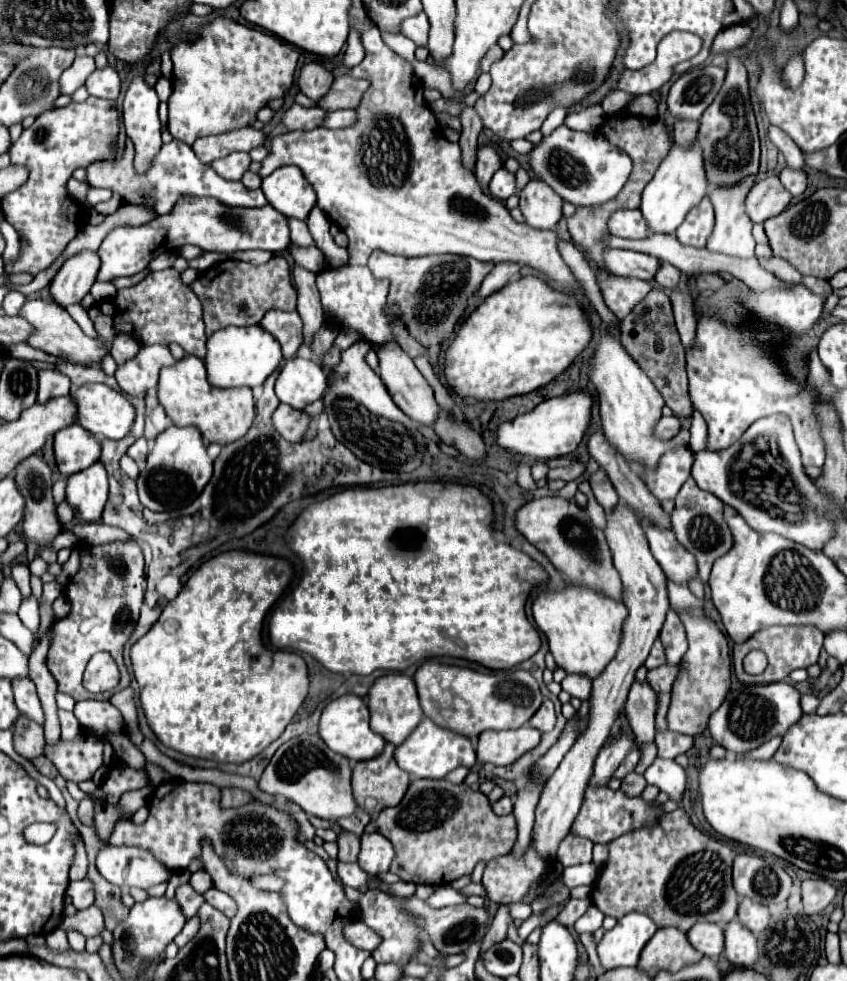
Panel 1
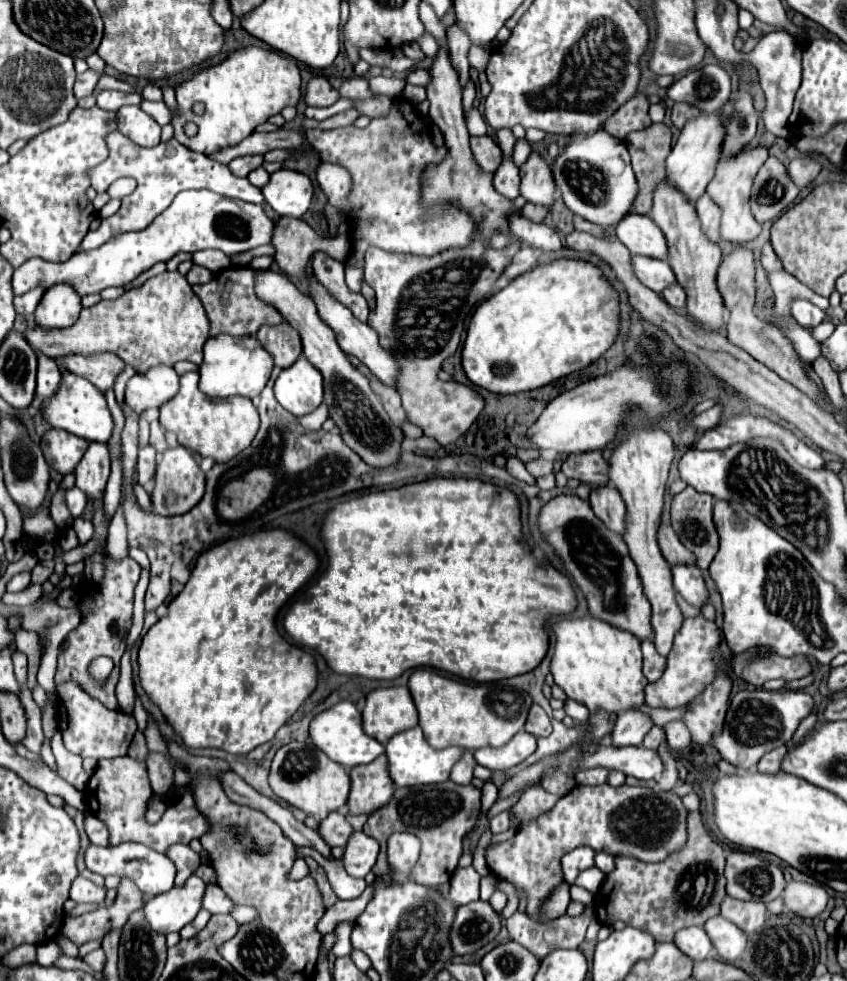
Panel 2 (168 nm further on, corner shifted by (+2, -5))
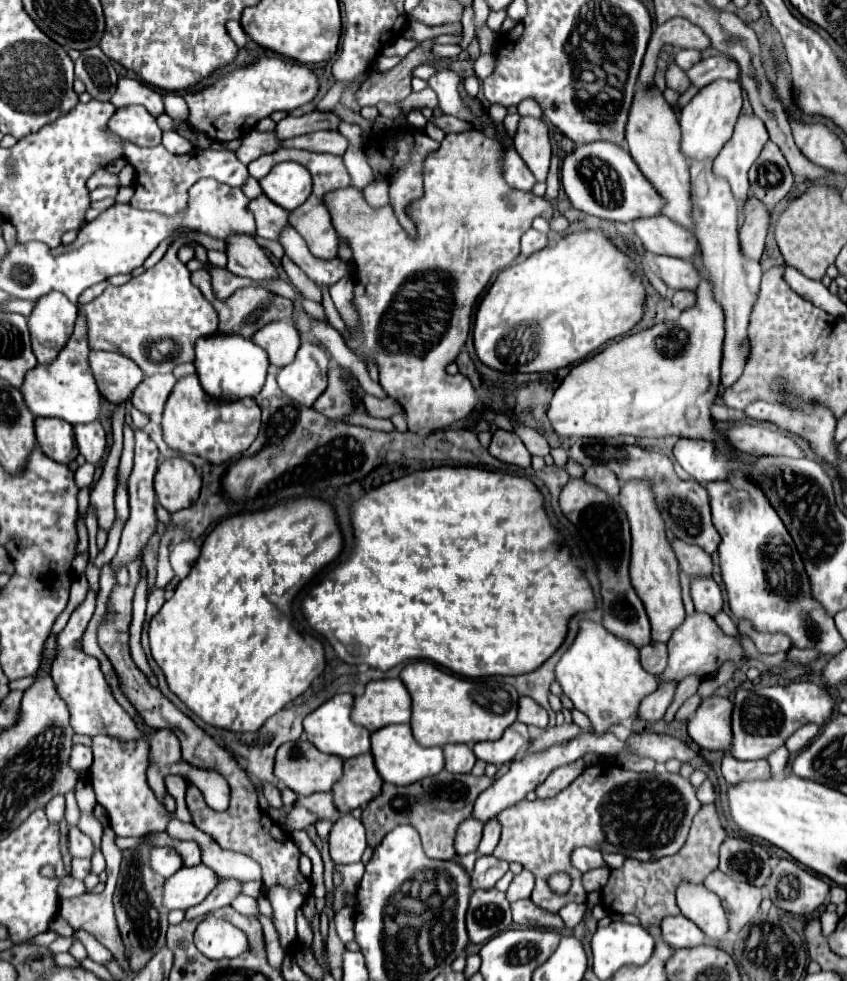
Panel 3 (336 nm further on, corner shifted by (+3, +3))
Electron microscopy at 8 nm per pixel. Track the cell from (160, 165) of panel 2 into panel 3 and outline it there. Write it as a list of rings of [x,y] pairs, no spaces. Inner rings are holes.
[[[124,141],[124,159],[130,161],[130,165],[136,169],[136,193],[130,205],[162,215],[178,215],[180,211],[184,211],[188,201],[188,190],[202,177],[212,177],[230,187],[240,187],[248,177],[246,165],[240,163],[232,151],[192,149],[184,155],[172,155],[162,145],[146,149]]]

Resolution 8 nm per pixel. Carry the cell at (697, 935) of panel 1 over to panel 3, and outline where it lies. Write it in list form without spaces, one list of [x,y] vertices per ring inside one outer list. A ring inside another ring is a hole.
[[[674,915],[674,917],[666,917],[660,923],[662,929],[662,939],[674,947],[696,947],[704,943],[704,933],[700,931],[698,925],[694,925],[690,919],[686,919],[684,915]]]

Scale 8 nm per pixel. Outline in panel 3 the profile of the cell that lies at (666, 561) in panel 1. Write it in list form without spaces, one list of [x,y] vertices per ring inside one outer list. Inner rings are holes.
[[[710,577],[692,579],[692,599],[694,599],[698,613],[706,613],[706,615],[712,615],[712,617],[716,613],[720,613],[722,607],[724,607],[722,591],[716,585],[716,581],[710,579]]]

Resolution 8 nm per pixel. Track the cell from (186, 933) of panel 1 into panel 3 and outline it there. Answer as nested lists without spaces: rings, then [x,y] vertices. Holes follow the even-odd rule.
[[[232,877],[222,879],[222,881],[214,887],[214,891],[212,891],[202,903],[198,903],[196,907],[190,907],[190,909],[186,911],[186,919],[204,917],[204,915],[208,915],[208,913],[214,911],[214,909],[226,907],[226,905],[230,905],[240,893],[242,893],[242,881],[232,879]]]

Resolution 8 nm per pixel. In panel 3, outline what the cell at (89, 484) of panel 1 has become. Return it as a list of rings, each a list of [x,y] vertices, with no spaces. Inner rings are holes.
[[[100,421],[74,425],[74,435],[76,435],[78,451],[86,457],[88,463],[96,465],[106,449],[106,435]]]

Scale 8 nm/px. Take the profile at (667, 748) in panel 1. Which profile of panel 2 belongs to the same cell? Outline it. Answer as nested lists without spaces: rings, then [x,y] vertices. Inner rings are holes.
[[[671,721],[671,723],[667,723],[667,725],[665,725],[665,733],[667,733],[669,747],[675,749],[675,751],[687,749],[687,747],[691,745],[689,731],[687,731],[687,727],[685,727],[681,721]]]

